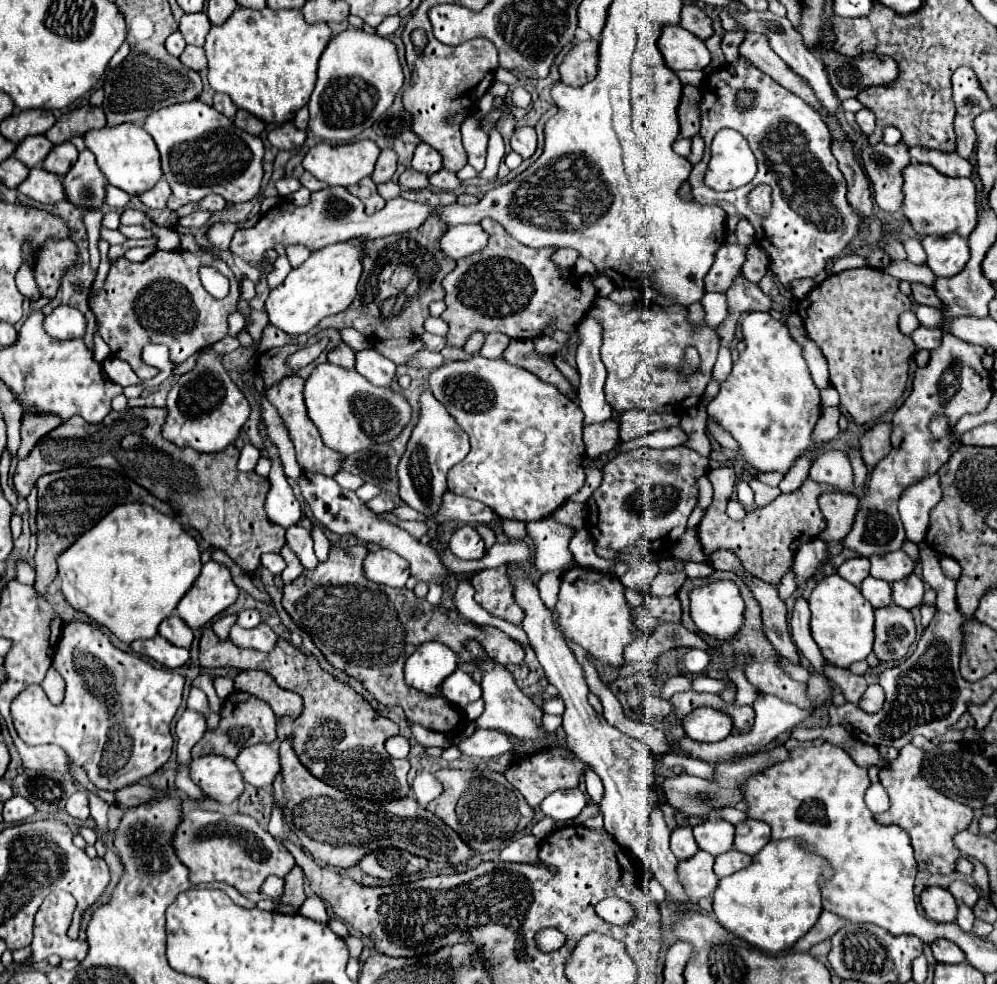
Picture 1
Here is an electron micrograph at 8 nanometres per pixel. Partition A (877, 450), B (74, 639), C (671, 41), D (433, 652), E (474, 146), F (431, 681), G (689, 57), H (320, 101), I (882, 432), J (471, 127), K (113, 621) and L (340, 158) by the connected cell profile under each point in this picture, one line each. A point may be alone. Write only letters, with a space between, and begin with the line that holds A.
A I
B
C G
D F
E J
H
K
L

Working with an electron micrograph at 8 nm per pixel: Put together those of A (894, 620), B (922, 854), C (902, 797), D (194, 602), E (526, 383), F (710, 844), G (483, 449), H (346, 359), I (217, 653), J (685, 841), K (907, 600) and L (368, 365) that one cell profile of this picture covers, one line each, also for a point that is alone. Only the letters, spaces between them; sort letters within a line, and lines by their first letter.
A
B C
D
E G
F
H
I
J
K
L

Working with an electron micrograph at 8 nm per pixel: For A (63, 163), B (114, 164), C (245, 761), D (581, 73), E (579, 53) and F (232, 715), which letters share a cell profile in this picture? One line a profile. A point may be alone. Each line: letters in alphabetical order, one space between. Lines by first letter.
A
B
C
D E
F

